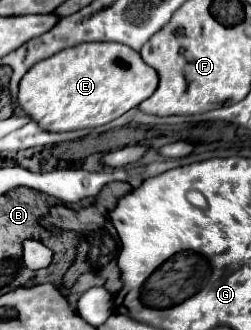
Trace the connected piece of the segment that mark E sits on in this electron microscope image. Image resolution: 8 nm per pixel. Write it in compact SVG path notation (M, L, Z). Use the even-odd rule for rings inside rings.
M81 43L71 49L63 49L45 61L35 63L21 79L17 103L27 117L31 117L43 131L61 133L77 129L93 129L121 117L129 109L137 107L157 89L157 73L147 67L141 55L121 43Z

